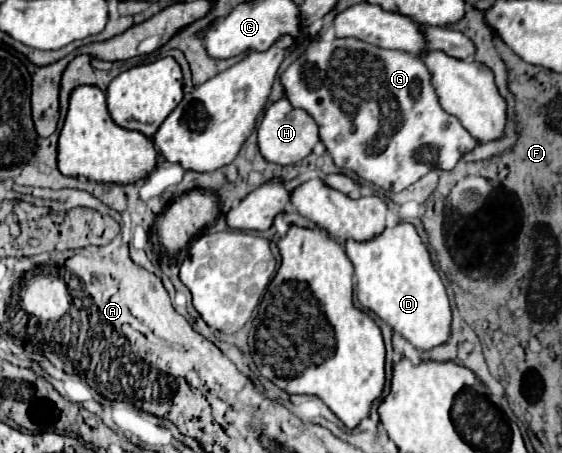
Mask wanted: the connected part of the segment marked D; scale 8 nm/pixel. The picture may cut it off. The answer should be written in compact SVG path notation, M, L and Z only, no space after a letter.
M411 224L385 228L383 236L377 236L367 244L347 240L345 250L355 270L355 292L363 308L373 310L383 322L387 322L397 334L401 334L421 352L427 352L449 340L449 298L441 276L431 264L427 248Z

